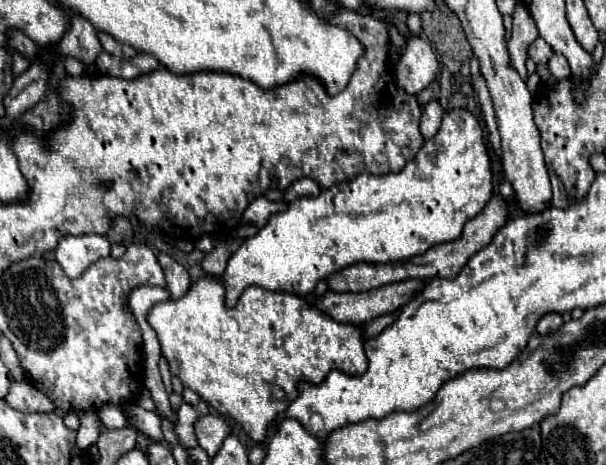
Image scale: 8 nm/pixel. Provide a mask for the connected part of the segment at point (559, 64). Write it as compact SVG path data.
M554 54L554 56L548 60L548 70L550 70L550 74L552 74L556 80L570 78L568 60L566 60L562 54Z

